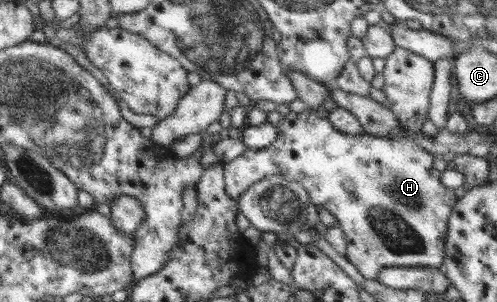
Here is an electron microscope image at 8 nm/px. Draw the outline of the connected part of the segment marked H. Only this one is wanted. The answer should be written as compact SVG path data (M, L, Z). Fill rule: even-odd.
M289 112L286 114L279 125L280 136L274 145L266 149L249 149L240 156L238 159L224 164L225 175L227 180L227 186L229 194L232 194L238 202L241 201L242 196L246 190L250 190L257 182L274 176L275 174L285 174L296 182L301 182L302 186L306 189L306 192L310 195L310 200L317 208L322 207L329 210L339 222L339 226L344 231L347 240L347 249L345 257L360 271L360 274L364 278L370 280L377 280L379 270L386 268L387 266L404 266L404 267L430 267L432 269L442 270L444 257L445 257L445 242L446 233L448 228L448 219L452 212L453 206L457 203L456 193L454 189L445 187L440 181L441 172L434 168L434 160L416 144L414 139L410 138L378 138L368 133L363 135L349 135L345 131L338 130L337 127L333 126L333 123L328 118L320 118L311 113L296 113Z

